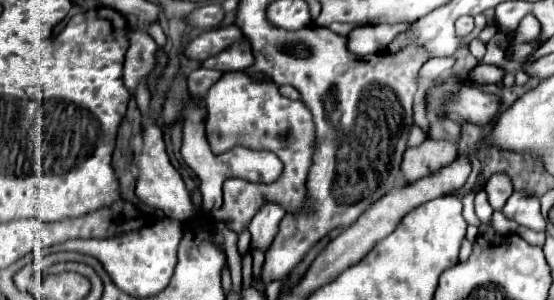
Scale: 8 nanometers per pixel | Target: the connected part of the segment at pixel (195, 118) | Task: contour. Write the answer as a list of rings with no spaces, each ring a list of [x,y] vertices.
[[[188,100],[186,108],[184,108],[184,126],[182,126],[182,132],[184,132],[182,158],[196,172],[196,176],[200,178],[202,208],[204,208],[204,212],[210,214],[212,210],[218,210],[222,206],[222,184],[224,184],[226,178],[236,176],[236,178],[244,178],[244,180],[250,180],[250,182],[266,182],[266,184],[270,184],[270,182],[276,182],[280,178],[284,164],[280,162],[280,158],[274,152],[250,150],[250,148],[244,148],[244,146],[232,148],[232,150],[228,150],[228,154],[214,156],[210,146],[208,146],[206,134],[204,134],[204,122],[202,122],[204,114],[206,114],[204,102]]]

